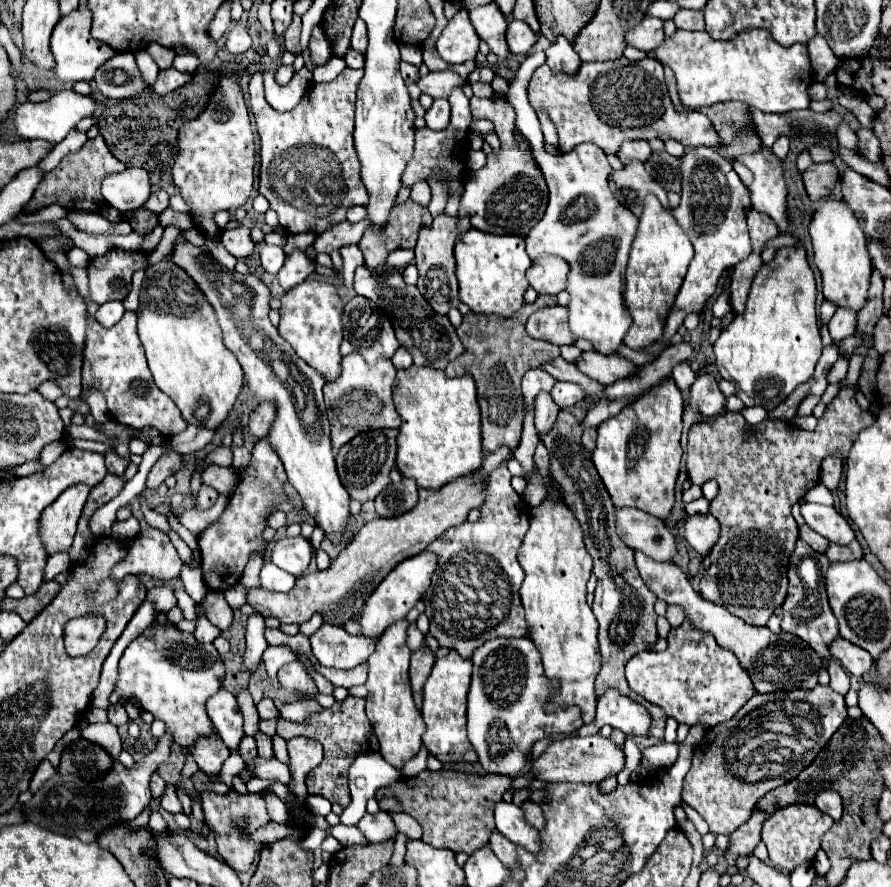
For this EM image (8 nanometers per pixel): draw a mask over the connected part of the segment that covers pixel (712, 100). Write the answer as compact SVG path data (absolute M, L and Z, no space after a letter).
M763 28L743 30L729 40L713 40L707 32L675 30L675 34L667 36L663 40L663 44L653 52L655 52L655 58L663 66L669 66L675 72L679 100L681 100L683 106L687 106L691 110L697 110L701 106L713 106L713 104L719 104L719 102L739 100L739 102L745 102L751 108L757 108L761 112L781 114L781 112L809 108L809 104L811 104L807 90L815 82L815 76L813 76L807 46L805 44L793 44L789 48L783 48Z

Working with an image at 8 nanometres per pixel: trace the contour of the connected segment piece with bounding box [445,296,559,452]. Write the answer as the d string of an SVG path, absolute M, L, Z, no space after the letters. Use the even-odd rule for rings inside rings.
M539 296L533 304L523 304L519 312L511 318L501 318L493 314L467 314L463 316L461 326L457 328L457 336L465 346L465 352L455 358L447 368L447 376L463 376L471 374L475 376L477 384L477 396L481 406L481 424L483 424L483 444L487 452L495 452L503 446L509 450L517 450L521 442L521 406L523 406L523 394L521 394L521 378L529 368L537 368L545 360L553 360L559 356L559 346L535 340L525 332L527 318L545 308L555 306L555 296Z

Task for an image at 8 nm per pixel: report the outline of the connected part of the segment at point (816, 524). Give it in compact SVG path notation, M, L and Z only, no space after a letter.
M803 502L801 504L801 516L815 532L825 536L829 542L849 544L855 538L849 522L833 506Z

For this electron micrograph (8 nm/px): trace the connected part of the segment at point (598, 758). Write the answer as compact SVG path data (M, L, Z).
M601 734L595 736L565 736L547 746L547 750L529 762L529 770L541 782L601 782L609 774L617 774L625 764L625 754Z

